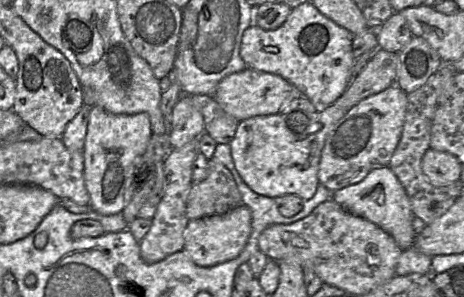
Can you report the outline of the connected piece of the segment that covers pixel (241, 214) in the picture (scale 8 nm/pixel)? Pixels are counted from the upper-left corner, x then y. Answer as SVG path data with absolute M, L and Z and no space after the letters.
M240 204L230 211L189 220L184 231L184 251L198 266L211 267L237 258L245 248L252 231L250 209Z

